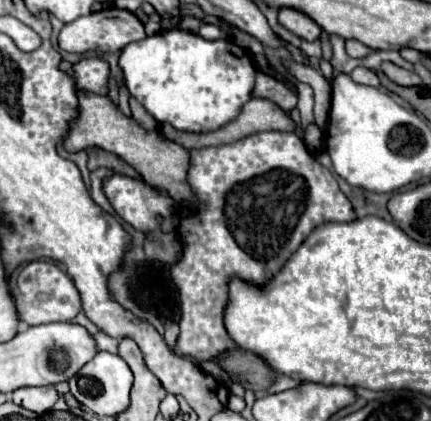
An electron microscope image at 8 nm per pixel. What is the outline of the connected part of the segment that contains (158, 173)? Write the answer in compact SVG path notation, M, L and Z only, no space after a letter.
M77 90L77 116L69 122L69 132L63 138L63 146L67 152L75 154L81 152L85 148L101 148L105 152L115 154L117 158L121 158L123 162L127 162L129 166L133 166L147 184L163 188L175 202L185 204L185 206L197 206L195 198L191 198L191 190L189 184L185 180L187 174L187 156L189 152L171 142L161 138L161 154L159 154L159 134L157 132L145 132L133 118L129 118L129 130L127 130L127 116L123 116L107 96L97 96L85 90Z

